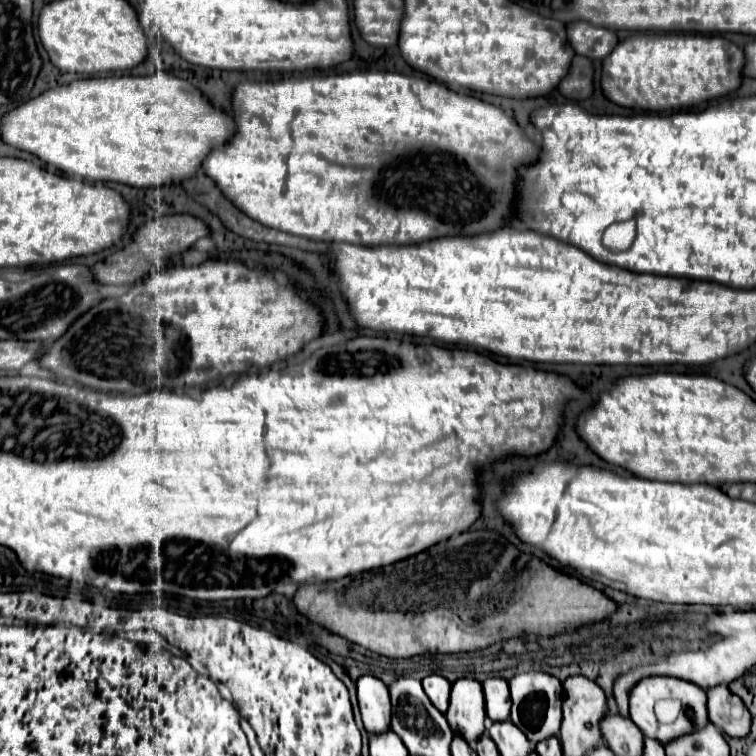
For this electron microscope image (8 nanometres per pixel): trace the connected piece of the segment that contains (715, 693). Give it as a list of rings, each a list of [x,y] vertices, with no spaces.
[[[725,685],[719,687],[711,687],[707,691],[707,705],[709,705],[709,719],[711,723],[721,729],[723,733],[727,733],[729,737],[747,737],[751,731],[751,713],[747,711],[747,707],[743,705],[743,701],[737,695],[731,695],[731,691]]]

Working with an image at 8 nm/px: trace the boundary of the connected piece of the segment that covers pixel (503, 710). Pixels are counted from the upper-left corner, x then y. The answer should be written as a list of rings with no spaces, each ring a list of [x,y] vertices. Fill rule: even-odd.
[[[487,679],[483,683],[483,691],[485,691],[487,717],[493,723],[501,723],[503,719],[509,719],[511,697],[509,697],[507,681],[505,679]]]

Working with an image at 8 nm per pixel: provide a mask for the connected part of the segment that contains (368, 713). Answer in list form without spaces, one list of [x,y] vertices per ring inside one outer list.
[[[363,675],[357,681],[357,697],[359,697],[359,709],[363,717],[363,725],[367,733],[379,735],[387,729],[391,729],[391,701],[387,685],[373,677]]]

